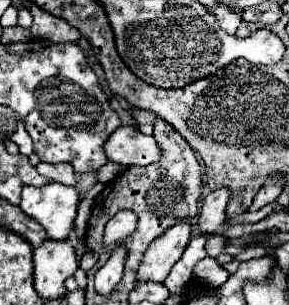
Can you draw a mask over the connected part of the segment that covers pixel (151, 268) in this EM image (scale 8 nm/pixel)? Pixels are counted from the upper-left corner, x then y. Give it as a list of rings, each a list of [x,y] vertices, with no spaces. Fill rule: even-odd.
[[[175,222],[171,230],[163,232],[151,246],[145,250],[143,262],[139,266],[137,278],[139,280],[153,280],[163,282],[171,270],[171,266],[181,258],[189,238],[191,238],[193,226],[191,222]]]

